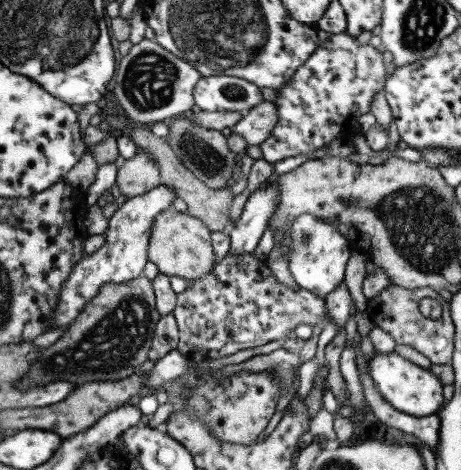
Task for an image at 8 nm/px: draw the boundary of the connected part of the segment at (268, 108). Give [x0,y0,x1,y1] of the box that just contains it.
[233,100,279,145]

